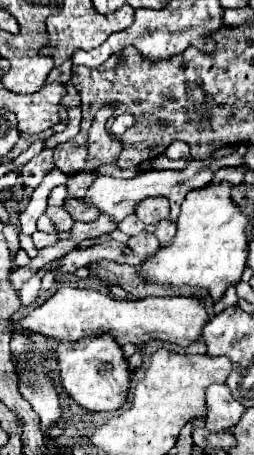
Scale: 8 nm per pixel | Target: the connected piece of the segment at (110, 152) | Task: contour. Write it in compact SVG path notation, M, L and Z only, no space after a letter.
M110 107L100 109L90 131L88 131L88 153L90 153L90 157L88 157L88 165L86 165L84 173L90 173L98 165L104 165L104 163L114 165L116 155L120 153L120 143L104 129L110 115L112 115Z

